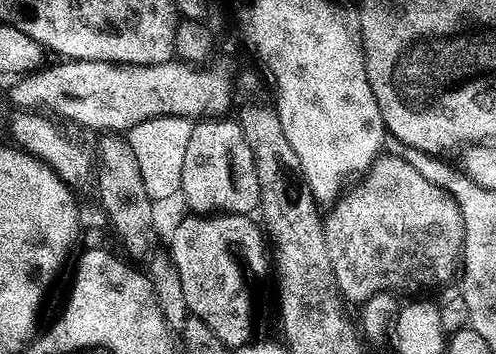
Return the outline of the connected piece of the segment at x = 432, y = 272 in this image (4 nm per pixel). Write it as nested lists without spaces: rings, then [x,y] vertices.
[[[380,156],[368,165],[361,179],[363,182],[353,186],[347,194],[344,192],[323,217],[327,254],[340,294],[348,302],[362,303],[378,293],[419,295],[422,289],[454,282],[461,269],[463,223],[453,197],[397,156]]]

